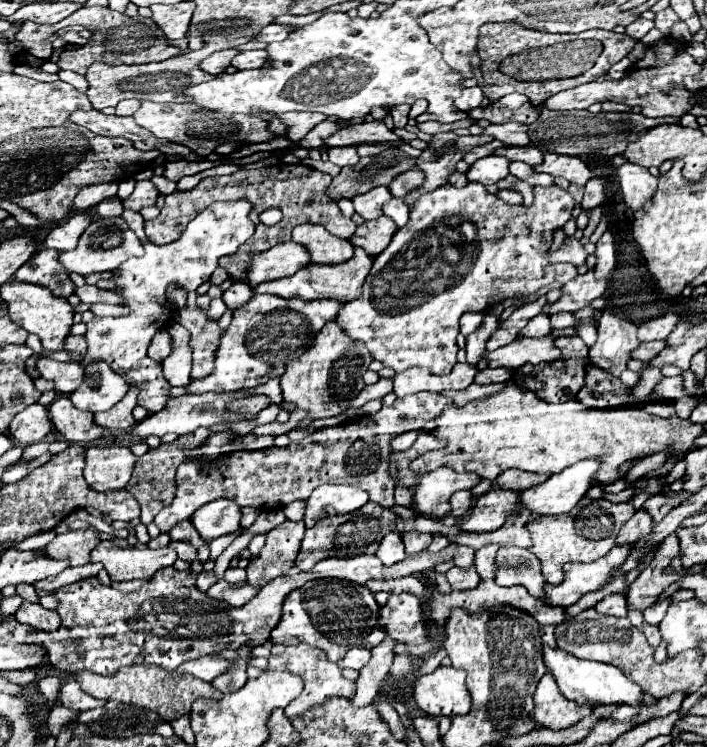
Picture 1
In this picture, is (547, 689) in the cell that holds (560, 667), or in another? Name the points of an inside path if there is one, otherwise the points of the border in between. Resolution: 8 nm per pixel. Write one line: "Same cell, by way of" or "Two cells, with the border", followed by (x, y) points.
Two cells, with the border (548, 672), (553, 674), (560, 692), (568, 700), (575, 701), (579, 705), (591, 703), (591, 705), (595, 706)

